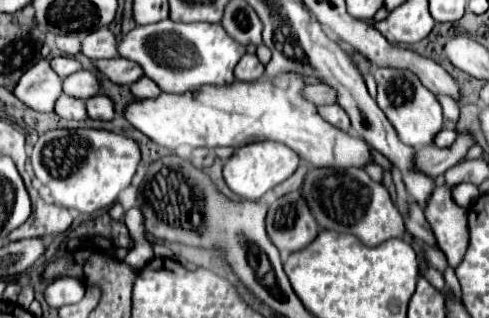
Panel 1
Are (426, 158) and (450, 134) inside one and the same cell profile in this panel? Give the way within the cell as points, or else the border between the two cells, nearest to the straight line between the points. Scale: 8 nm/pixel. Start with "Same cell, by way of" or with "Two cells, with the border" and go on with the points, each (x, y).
Two cells, with the border (433, 144), (440, 148), (451, 147), (451, 145), (454, 145), (455, 139), (457, 138), (458, 134)

